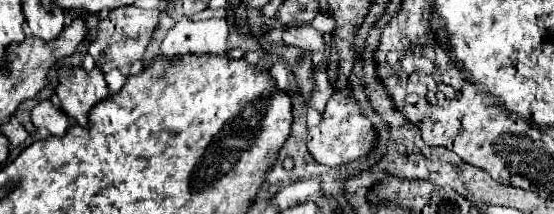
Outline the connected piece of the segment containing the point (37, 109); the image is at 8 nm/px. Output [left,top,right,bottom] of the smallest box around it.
[30,100,70,136]

